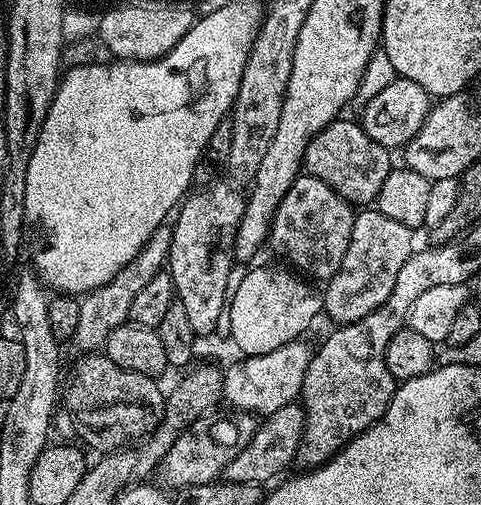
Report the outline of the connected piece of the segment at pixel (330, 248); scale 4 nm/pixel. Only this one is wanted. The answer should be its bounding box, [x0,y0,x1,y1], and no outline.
[268,173,354,281]

